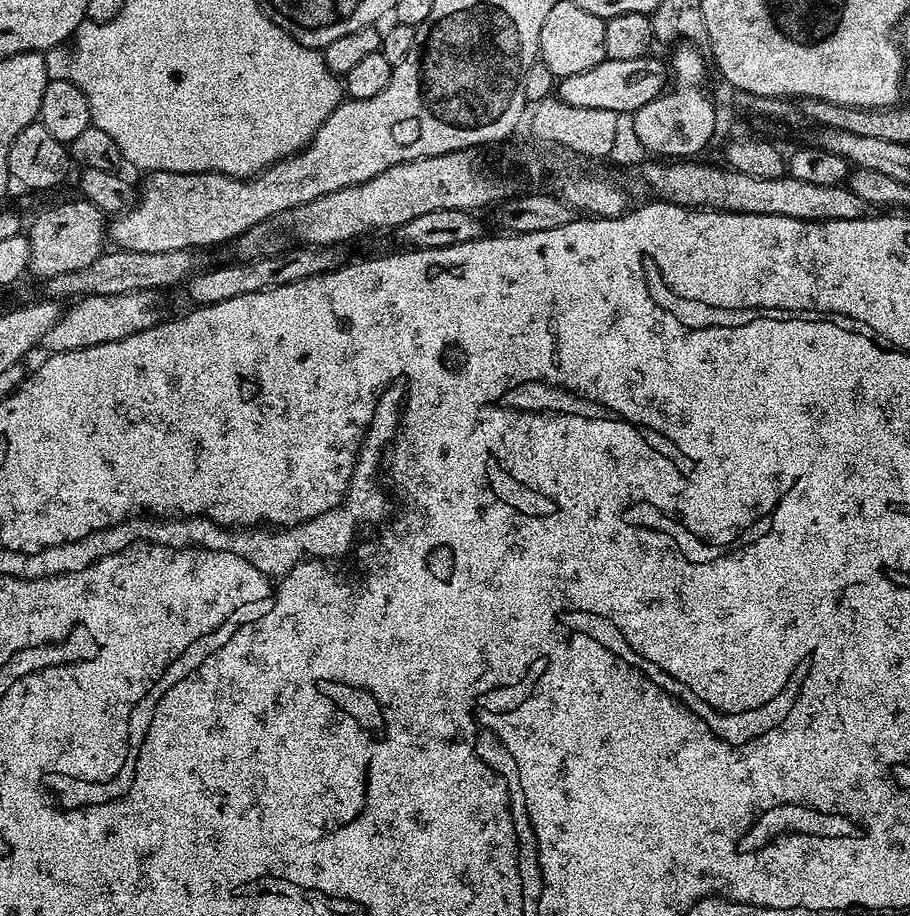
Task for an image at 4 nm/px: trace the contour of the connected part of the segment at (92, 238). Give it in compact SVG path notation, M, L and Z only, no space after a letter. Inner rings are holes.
M75 198L76 200L64 200L45 212L36 216L36 225L26 232L28 245L30 246L30 258L28 259L28 272L31 275L47 278L54 274L70 274L70 270L83 270L90 266L106 250L106 213L98 210L89 200Z

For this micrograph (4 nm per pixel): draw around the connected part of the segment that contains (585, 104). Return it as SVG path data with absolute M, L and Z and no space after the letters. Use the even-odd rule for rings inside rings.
M649 54L642 58L618 58L617 60L604 59L598 66L590 66L590 70L582 70L582 74L570 74L559 77L554 88L554 96L569 106L578 106L579 109L610 110L630 112L635 114L646 102L654 102L669 87L670 72L660 60L655 60L655 55Z

